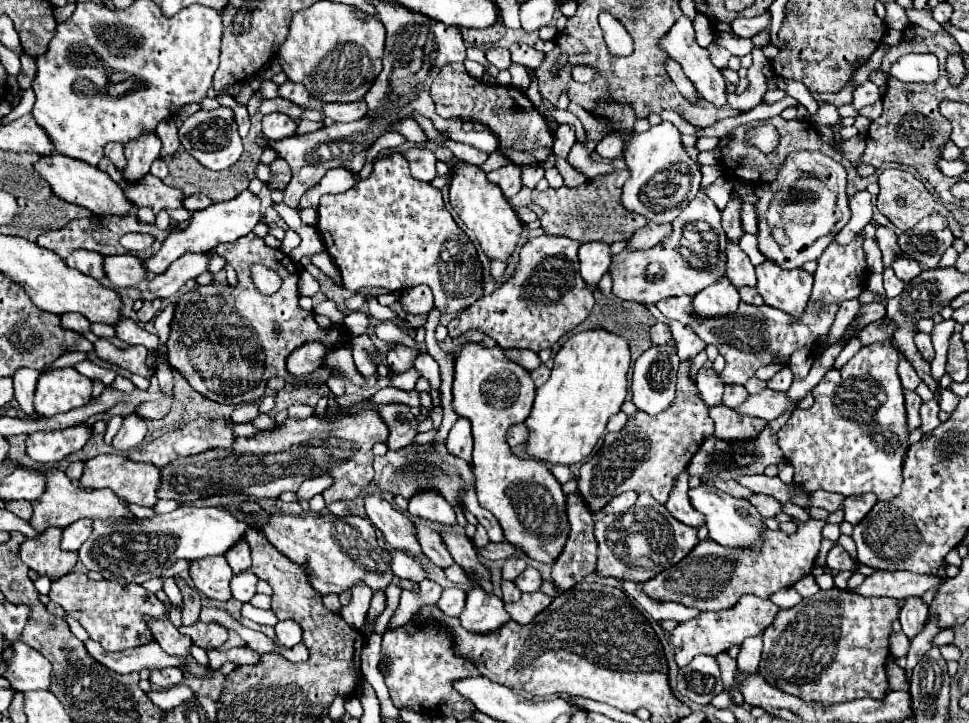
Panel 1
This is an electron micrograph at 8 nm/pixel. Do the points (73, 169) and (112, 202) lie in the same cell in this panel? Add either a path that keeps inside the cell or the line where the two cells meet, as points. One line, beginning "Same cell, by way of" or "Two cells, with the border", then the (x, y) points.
Same cell, by way of (90, 185)

